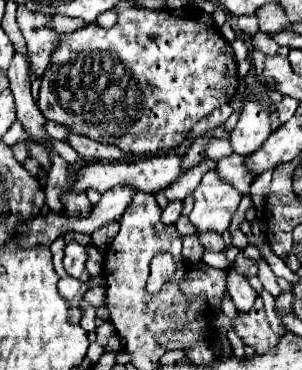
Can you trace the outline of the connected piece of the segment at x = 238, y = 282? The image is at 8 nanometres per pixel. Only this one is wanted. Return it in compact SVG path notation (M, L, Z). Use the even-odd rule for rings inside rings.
M235 270L227 272L227 292L231 294L239 312L249 312L255 302L255 296L257 296L257 292L249 286L247 278L237 274Z

